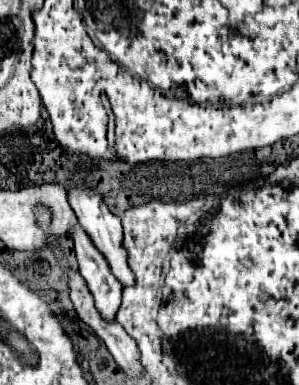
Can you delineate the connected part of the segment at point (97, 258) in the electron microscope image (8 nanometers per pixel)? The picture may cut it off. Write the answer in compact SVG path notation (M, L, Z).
M72 226L72 240L80 264L80 274L94 296L96 308L106 320L114 320L122 300L122 286L118 286L118 280L114 274L110 274L106 258L102 258L102 252L92 246L94 242L90 242L90 236L82 230L82 226Z

